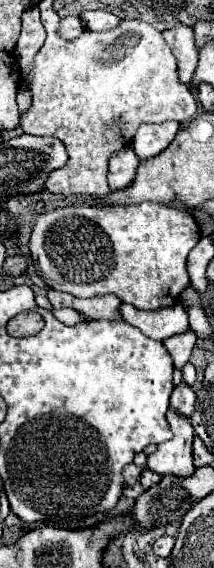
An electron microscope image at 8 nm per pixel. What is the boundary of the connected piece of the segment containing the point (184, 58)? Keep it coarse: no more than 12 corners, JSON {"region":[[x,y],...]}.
{"region":[[191,27],[165,31],[179,81],[191,87],[197,49]]}

